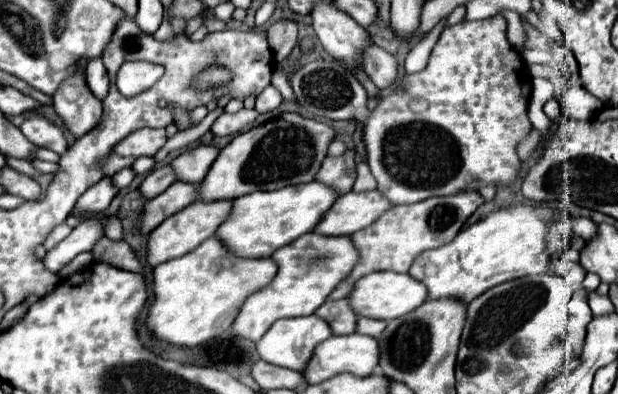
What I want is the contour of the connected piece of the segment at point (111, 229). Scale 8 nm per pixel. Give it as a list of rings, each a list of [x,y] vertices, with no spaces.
[[[116,217],[108,219],[108,223],[106,223],[106,235],[112,241],[120,241],[122,239],[122,225],[120,225],[120,221]]]

